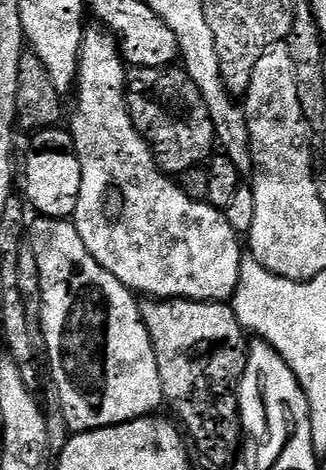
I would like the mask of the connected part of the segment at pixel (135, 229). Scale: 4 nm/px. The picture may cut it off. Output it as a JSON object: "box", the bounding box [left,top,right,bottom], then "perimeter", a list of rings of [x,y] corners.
{"box":[66,29,242,302],"perimeter":[[[85,29],[84,43],[80,49],[80,63],[78,64],[78,76],[74,87],[74,99],[76,107],[71,107],[70,117],[67,119],[66,126],[74,140],[74,148],[78,160],[82,164],[82,188],[78,192],[78,208],[74,215],[76,231],[78,236],[82,236],[82,244],[110,272],[121,282],[127,290],[132,291],[137,296],[147,296],[152,300],[171,300],[174,298],[189,298],[199,302],[228,302],[232,294],[238,288],[238,276],[240,275],[240,260],[242,257],[241,239],[236,234],[234,228],[227,223],[225,211],[216,210],[207,202],[192,202],[186,192],[169,175],[165,174],[156,164],[156,158],[152,154],[152,149],[146,144],[146,140],[136,131],[132,123],[132,117],[128,111],[128,95],[126,93],[126,63],[120,57],[120,47],[103,29]]]}

